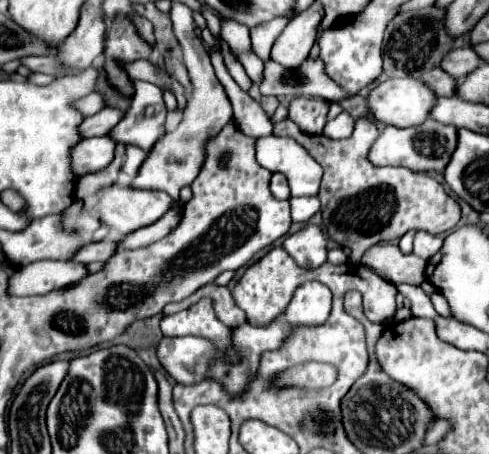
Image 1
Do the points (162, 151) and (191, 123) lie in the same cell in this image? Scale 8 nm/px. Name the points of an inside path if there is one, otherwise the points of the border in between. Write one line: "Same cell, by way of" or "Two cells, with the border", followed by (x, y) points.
Same cell, by way of (178, 136)

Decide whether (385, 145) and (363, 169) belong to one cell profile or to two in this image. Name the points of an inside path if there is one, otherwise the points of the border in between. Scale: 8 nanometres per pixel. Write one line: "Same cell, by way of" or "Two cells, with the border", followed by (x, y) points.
Two cells, with the border (380, 127), (380, 134), (368, 153), (370, 163), (373, 163), (376, 167), (400, 166), (415, 172), (429, 172), (432, 174)

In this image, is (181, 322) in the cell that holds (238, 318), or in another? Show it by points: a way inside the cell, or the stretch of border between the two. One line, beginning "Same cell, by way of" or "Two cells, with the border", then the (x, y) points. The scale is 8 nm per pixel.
Two cells, with the border (194, 301), (206, 297), (212, 298), (216, 317), (226, 327), (231, 328)

